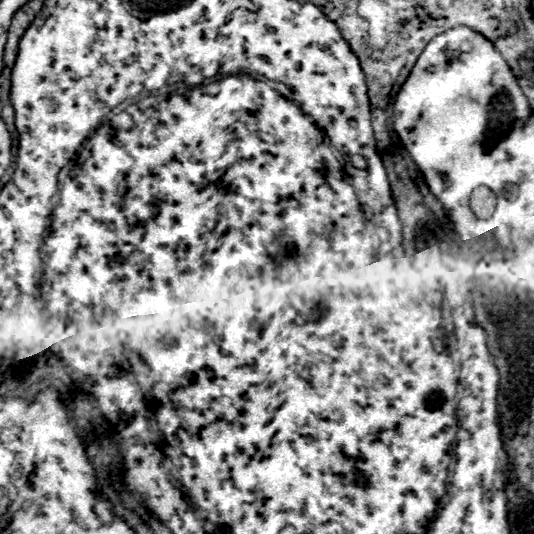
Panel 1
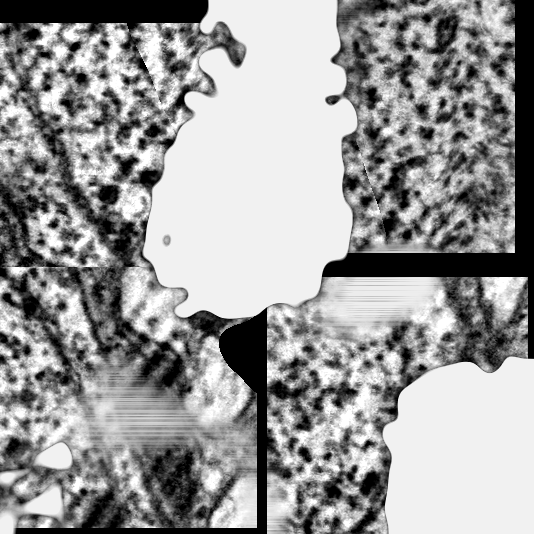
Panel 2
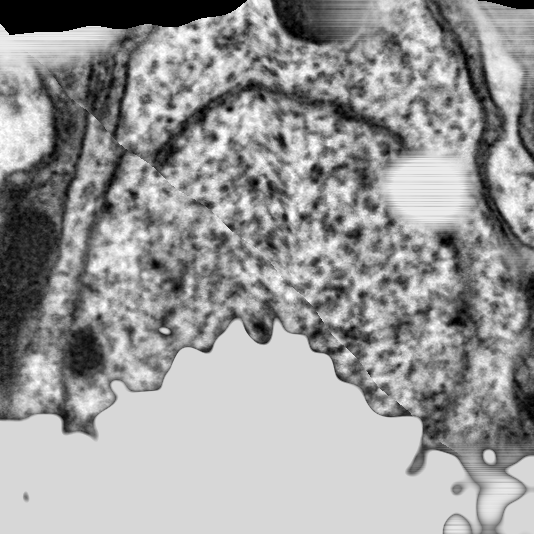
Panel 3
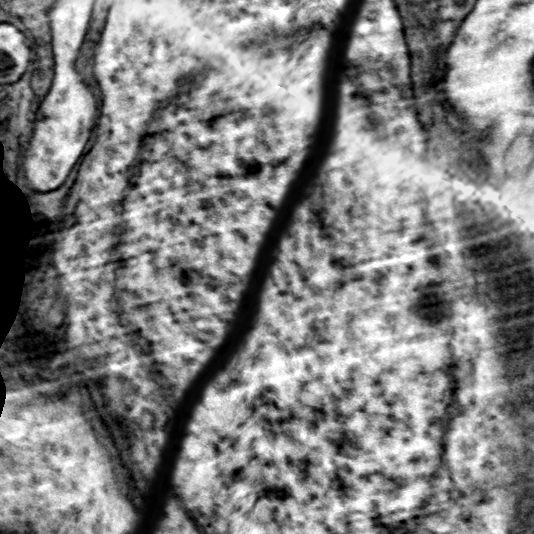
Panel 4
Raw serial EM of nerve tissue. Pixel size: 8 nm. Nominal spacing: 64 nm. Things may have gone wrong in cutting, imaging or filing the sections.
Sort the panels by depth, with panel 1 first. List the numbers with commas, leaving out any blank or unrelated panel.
1, 4, 3, 2

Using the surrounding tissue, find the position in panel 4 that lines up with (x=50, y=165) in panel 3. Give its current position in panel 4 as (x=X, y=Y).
(x=449, y=110)

